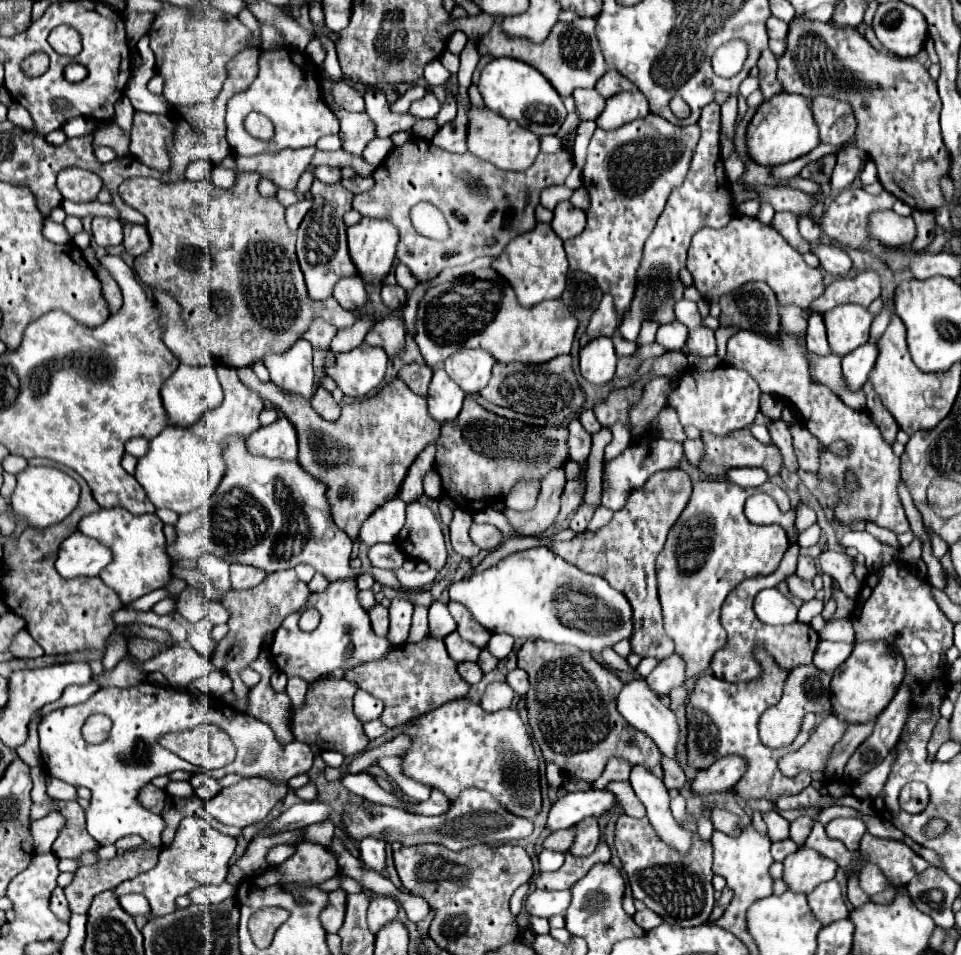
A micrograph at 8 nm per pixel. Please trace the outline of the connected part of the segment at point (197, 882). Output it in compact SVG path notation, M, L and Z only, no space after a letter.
M184 818L176 832L176 838L170 846L160 850L160 860L156 868L148 870L146 874L138 874L134 880L122 882L114 894L128 894L138 892L144 894L150 902L154 916L166 916L176 910L176 898L188 894L190 890L204 886L204 884L222 884L228 874L230 856L234 854L236 840L232 836L220 834L202 818Z

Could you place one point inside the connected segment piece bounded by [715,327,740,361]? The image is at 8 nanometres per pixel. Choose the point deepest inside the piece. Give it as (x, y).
(722, 335)

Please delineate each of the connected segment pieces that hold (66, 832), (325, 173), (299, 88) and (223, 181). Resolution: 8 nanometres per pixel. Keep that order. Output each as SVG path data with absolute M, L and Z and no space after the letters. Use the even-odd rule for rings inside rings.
M56 800L54 802L54 812L62 812L66 818L66 824L62 832L58 834L52 852L59 859L78 858L84 852L94 852L100 846L96 840L86 832L86 820L84 820L84 810L78 802L64 802Z
M318 166L314 170L314 176L324 182L324 184L336 184L340 180L340 168L332 168L332 166Z
M278 48L274 52L262 52L260 72L254 84L248 90L234 94L228 100L226 140L236 154L254 156L262 152L276 152L282 148L306 148L306 146L314 146L326 134L338 134L338 118L328 110L318 90L318 68L314 66L310 70L306 66L314 66L314 64L302 60L298 52L292 52L288 48ZM250 112L262 112L274 122L276 134L270 142L258 140L254 136L246 136L244 118Z
M214 166L214 170L212 170L212 182L216 184L216 186L220 186L220 188L234 188L234 184L236 184L236 176L238 176L238 172L234 172L232 168L224 168L224 166Z

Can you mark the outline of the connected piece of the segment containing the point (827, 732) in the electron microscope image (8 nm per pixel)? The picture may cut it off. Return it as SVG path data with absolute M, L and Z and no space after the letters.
M830 714L822 720L822 724L810 734L810 740L798 750L780 760L780 770L784 776L796 776L802 770L808 772L824 772L826 760L838 740L842 740L848 722L842 722L838 716Z

